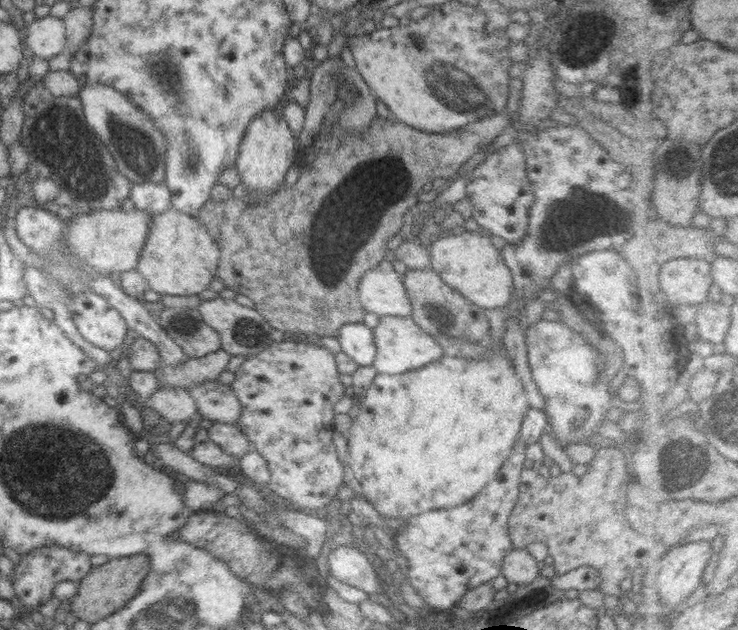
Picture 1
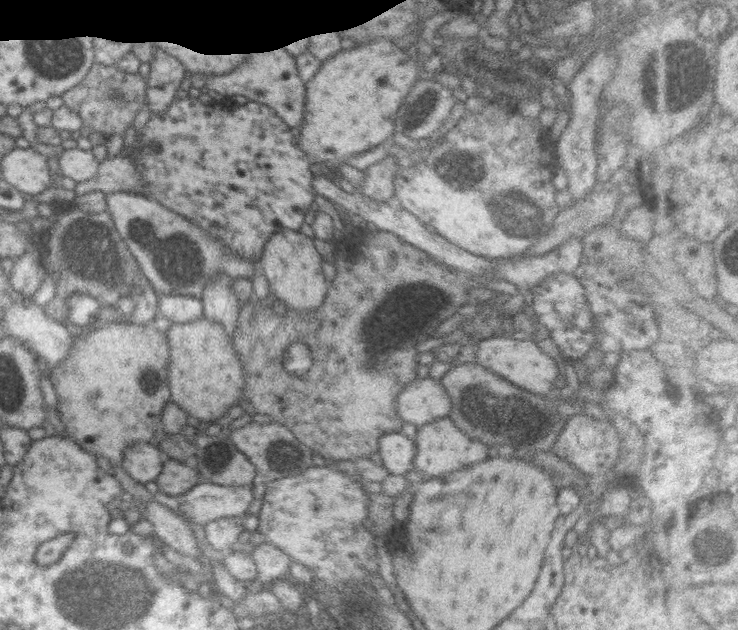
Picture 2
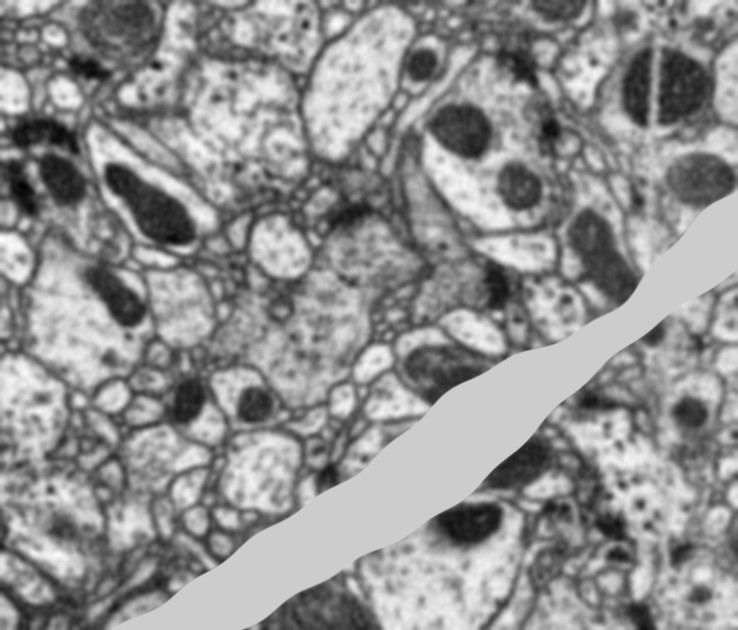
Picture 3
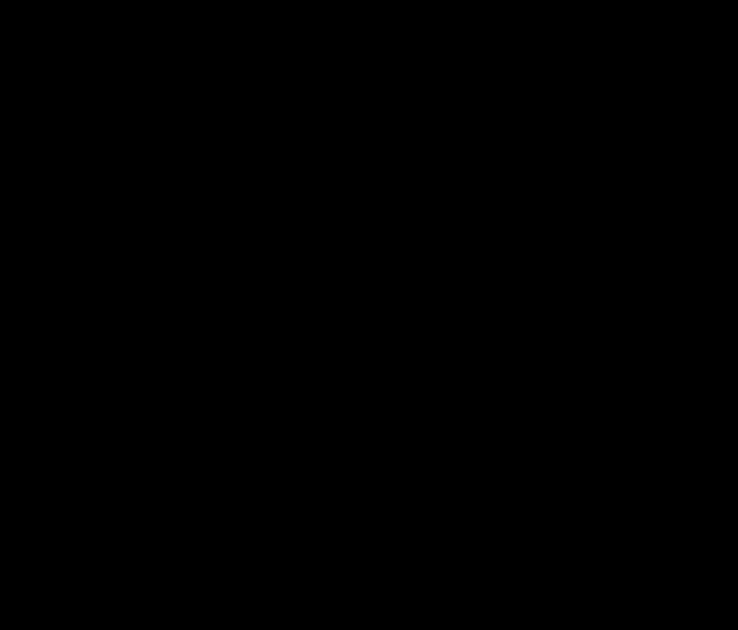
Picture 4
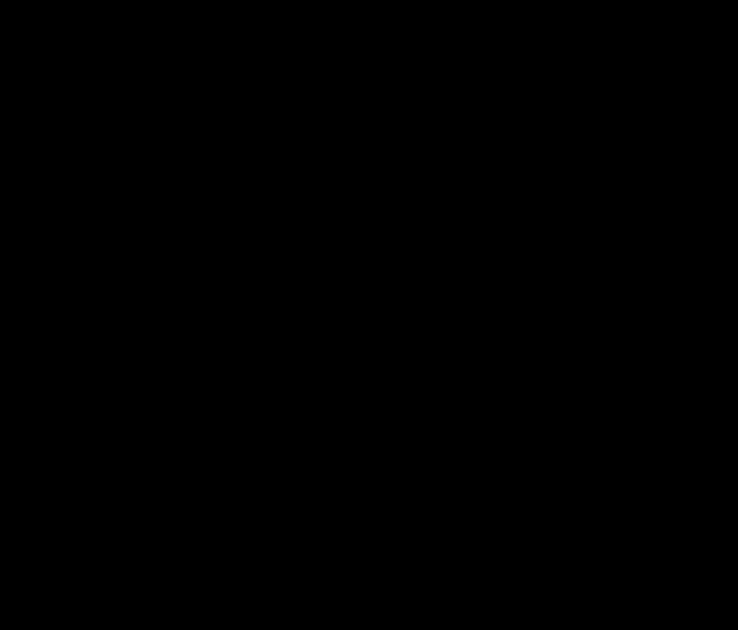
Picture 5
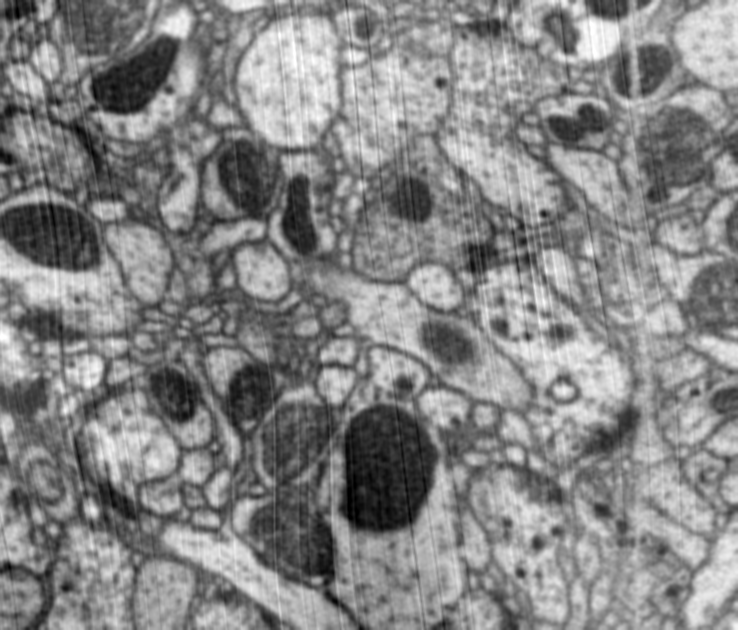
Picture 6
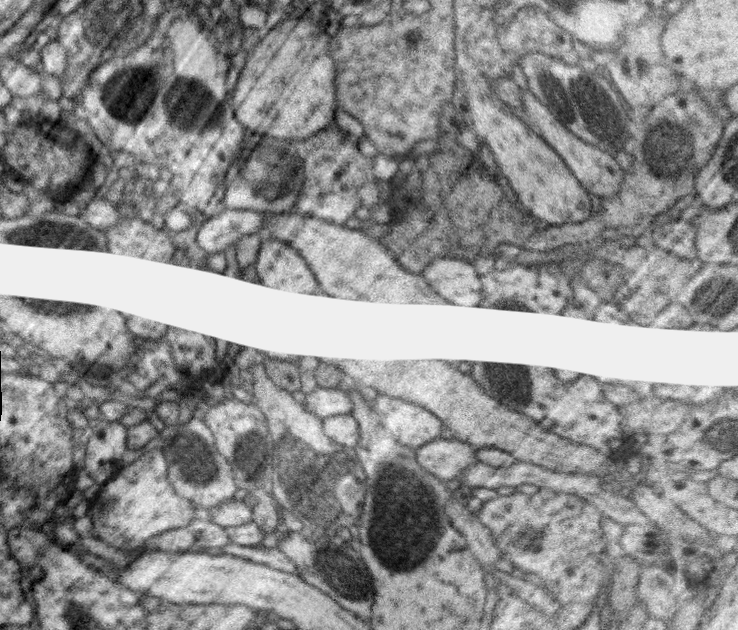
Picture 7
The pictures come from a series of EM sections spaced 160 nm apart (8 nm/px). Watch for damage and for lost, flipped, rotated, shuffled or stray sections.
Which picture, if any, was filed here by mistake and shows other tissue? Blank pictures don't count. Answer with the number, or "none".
none

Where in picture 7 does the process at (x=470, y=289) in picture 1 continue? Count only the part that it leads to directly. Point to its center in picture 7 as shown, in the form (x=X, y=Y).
(x=456, y=281)

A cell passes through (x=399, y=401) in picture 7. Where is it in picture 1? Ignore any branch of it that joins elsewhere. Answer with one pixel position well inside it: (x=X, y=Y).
(x=400, y=345)

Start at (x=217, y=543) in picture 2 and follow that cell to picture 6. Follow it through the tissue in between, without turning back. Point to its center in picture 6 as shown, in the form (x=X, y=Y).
(x=195, y=468)

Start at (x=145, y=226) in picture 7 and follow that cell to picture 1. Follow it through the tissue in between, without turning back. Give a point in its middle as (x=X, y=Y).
(x=178, y=256)

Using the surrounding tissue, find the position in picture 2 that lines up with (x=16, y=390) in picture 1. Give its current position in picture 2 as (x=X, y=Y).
(x=58, y=524)

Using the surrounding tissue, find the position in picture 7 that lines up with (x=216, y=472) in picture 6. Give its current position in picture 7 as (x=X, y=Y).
(x=245, y=514)

